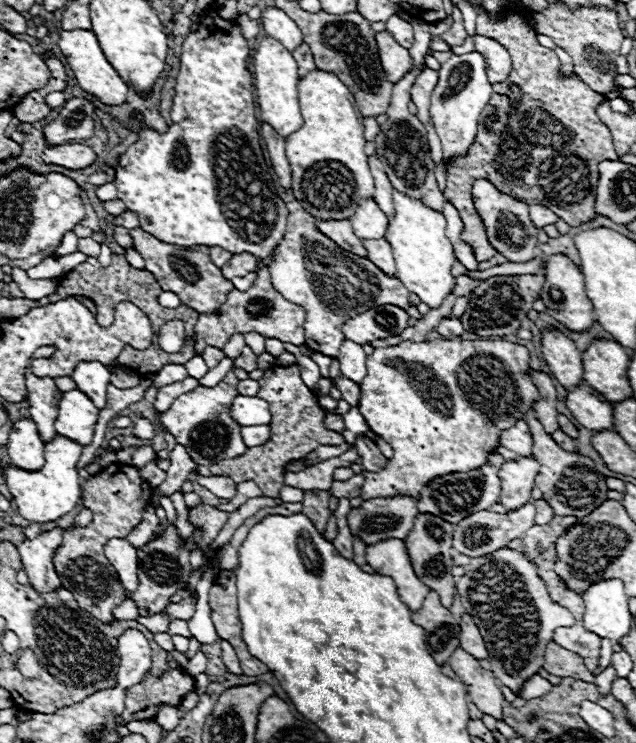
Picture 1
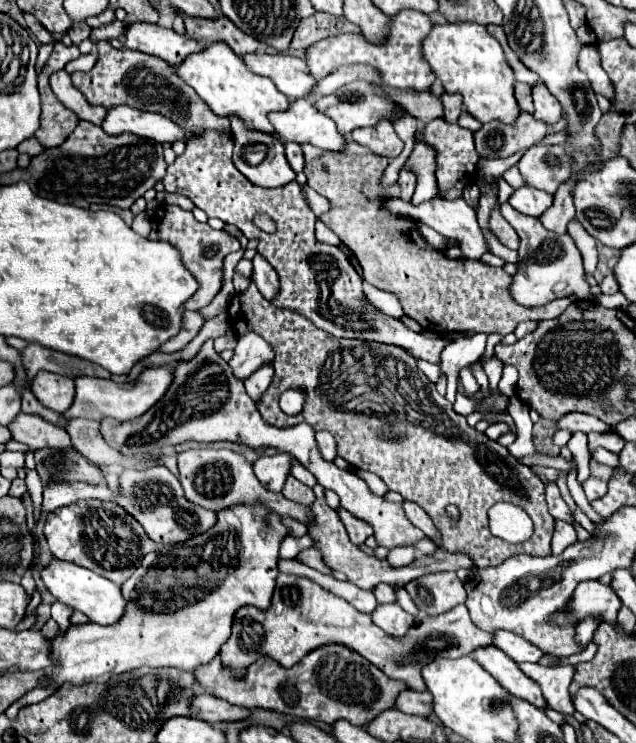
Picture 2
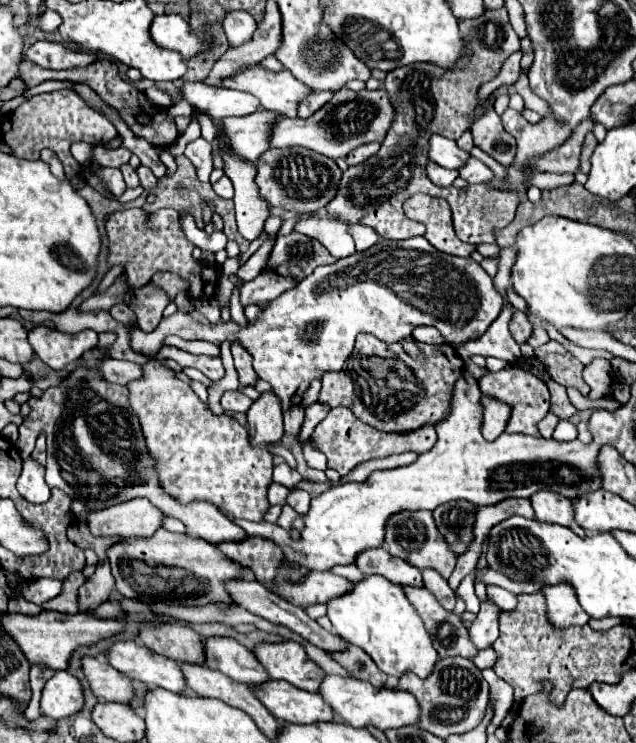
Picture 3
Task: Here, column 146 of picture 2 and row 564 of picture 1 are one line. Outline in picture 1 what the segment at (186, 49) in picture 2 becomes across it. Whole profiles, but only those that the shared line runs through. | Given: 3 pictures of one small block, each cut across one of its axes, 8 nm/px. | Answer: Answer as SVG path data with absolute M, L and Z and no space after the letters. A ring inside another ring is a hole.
M60 528L18 544L18 554L24 564L24 572L28 574L30 584L38 592L54 592L62 588L60 576L54 570L54 554L60 548L60 544L62 544Z

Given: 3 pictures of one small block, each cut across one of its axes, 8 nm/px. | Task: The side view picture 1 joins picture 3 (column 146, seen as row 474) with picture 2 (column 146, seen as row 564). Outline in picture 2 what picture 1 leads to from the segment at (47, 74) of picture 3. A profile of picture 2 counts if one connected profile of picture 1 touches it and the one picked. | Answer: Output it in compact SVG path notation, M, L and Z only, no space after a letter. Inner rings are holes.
M98 42L96 48L98 48L96 66L90 72L72 74L74 86L86 96L90 104L104 108L114 108L118 104L124 104L142 112L156 112L184 126L188 136L204 130L230 134L230 120L218 118L208 108L208 104L204 104L204 100L200 100L200 96L196 96L196 92L192 92L192 88L188 88L188 84L184 84L176 76L176 70L164 60L128 48L116 50L108 42Z

